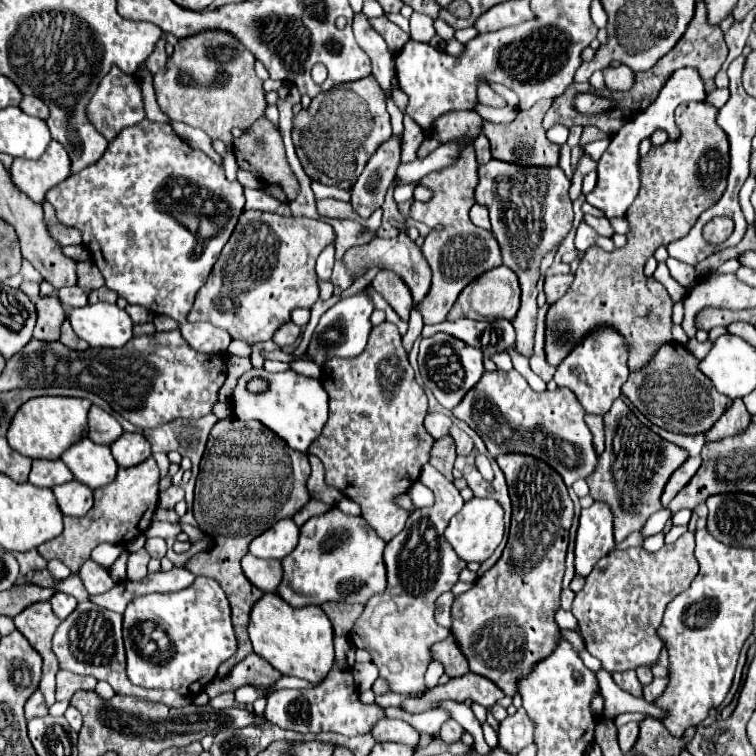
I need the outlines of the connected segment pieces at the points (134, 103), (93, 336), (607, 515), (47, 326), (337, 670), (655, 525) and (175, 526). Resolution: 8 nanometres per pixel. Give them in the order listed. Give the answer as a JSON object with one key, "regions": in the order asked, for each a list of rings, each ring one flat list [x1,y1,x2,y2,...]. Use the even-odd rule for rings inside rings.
{"regions":[[[111,67,111,71,103,77,103,81,99,83,95,95,87,105,87,119,107,141,113,141,125,127,143,121,145,109,143,109,143,95,139,91,139,79,135,75,119,71,119,67]],[[111,303,67,309,67,319,73,331,91,347,123,347,133,337,131,317]],[[593,503,589,509,583,509,575,535,575,575,587,577,613,545,613,515,609,507]],[[37,297,37,327,33,337,39,341,59,341,59,327,65,321,65,309,61,301,53,297]],[[337,663,325,677,325,681,311,689,281,689,267,697,267,707,263,713,271,723,281,729,291,729,299,733,323,733,333,731,347,737,369,733,373,723,383,715,379,705,365,705,359,701,359,693,351,669,343,669]],[[665,508,651,515,643,527,643,539,646,539,651,535,661,532,665,526,665,523,668,521,670,517,671,512]],[[153,521,151,527,147,529,147,537,169,539,169,537,177,537,179,533,181,533,181,525,179,523,159,523,159,521]]]}

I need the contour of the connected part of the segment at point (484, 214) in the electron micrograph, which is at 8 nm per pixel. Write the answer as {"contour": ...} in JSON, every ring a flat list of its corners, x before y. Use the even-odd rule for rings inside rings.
{"contour":[[473,205,473,209,471,209,471,221,477,227,491,229,491,225,489,225,489,211,485,207,481,207,481,205]]}

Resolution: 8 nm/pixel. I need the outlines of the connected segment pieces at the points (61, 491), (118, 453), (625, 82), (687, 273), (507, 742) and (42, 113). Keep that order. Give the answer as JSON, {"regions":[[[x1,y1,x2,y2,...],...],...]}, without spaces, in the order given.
{"regions":[[[69,481,63,485,55,485,53,493,57,497,57,505,63,515,83,517,93,507,93,491,81,481]],[[123,433,115,443,111,443,111,451,119,467,131,467,143,463,151,455,151,445,139,433]],[[619,65,619,67,605,67,603,69,605,73,605,85,611,89,611,91,627,91,633,87,633,71]],[[669,257,669,259,667,259,667,267,669,267,671,277,673,277,681,287,687,287,689,283,693,283,693,281,697,279,695,269,693,269,691,265,687,265,687,263,681,263,681,261]],[[519,709,513,717,501,721,499,727,499,745,509,753,519,753,523,747,533,743,533,723,527,713]],[[23,97,21,105,19,105,27,115,39,117,39,119,47,119,49,117,49,107,39,99,39,97]]]}

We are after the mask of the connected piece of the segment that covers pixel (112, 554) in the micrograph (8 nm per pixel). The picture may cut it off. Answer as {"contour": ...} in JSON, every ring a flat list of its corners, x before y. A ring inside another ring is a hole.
{"contour":[[103,543,103,545,97,545,93,549,91,559,97,561,99,565,111,565,123,551,125,551,125,545,119,545,119,543]]}

